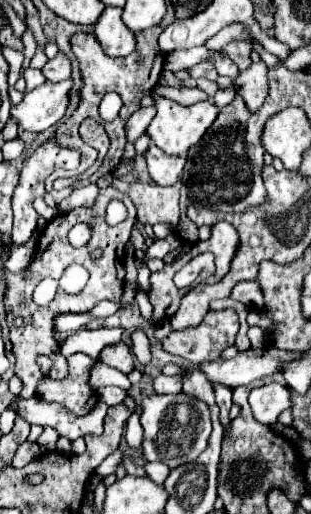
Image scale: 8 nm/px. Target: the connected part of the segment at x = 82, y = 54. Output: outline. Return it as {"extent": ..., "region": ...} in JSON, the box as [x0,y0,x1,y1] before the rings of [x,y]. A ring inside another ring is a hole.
{"extent":[57,25,165,169],"region":[[[157,25],[157,27],[153,27],[153,29],[147,29],[147,31],[137,33],[137,49],[133,51],[133,55],[129,55],[129,57],[117,57],[117,59],[113,59],[113,57],[109,57],[109,55],[103,53],[103,49],[101,49],[101,45],[97,43],[95,35],[91,35],[91,33],[77,33],[77,35],[73,35],[71,47],[73,47],[73,53],[77,55],[77,59],[79,59],[79,65],[81,65],[81,73],[83,73],[83,93],[81,93],[81,105],[79,105],[77,113],[59,127],[59,131],[57,131],[57,143],[61,143],[63,147],[79,149],[81,141],[79,141],[79,131],[77,131],[77,129],[79,129],[79,125],[81,125],[83,119],[93,117],[97,123],[101,123],[101,125],[105,127],[105,131],[107,131],[107,135],[109,135],[109,139],[111,139],[111,147],[109,147],[109,151],[107,151],[107,163],[109,163],[109,167],[115,169],[115,167],[119,165],[119,159],[121,159],[123,149],[125,149],[125,143],[127,143],[127,139],[125,139],[125,129],[123,129],[123,127],[125,127],[125,121],[127,121],[127,117],[129,117],[133,111],[137,111],[137,109],[141,107],[141,99],[143,99],[145,95],[151,95],[151,91],[153,91],[153,87],[157,85],[159,75],[161,75],[161,71],[163,71],[165,55],[161,53],[161,49],[159,49],[159,45],[157,45],[157,37],[161,35],[161,31],[163,31],[163,29]],[[109,91],[115,91],[115,93],[121,95],[121,99],[123,99],[123,109],[119,111],[117,119],[113,119],[113,121],[107,123],[107,121],[101,121],[97,109],[99,109],[101,97],[103,97],[105,93],[109,93]]]}

